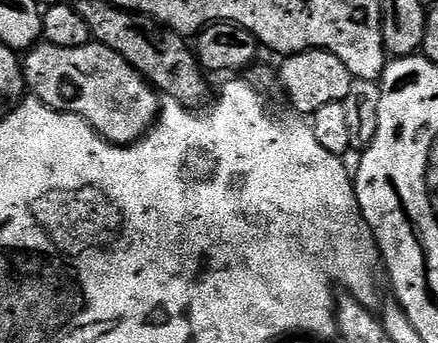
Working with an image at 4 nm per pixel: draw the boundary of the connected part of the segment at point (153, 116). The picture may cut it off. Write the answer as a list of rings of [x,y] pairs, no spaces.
[[[36,44],[26,51],[21,65],[26,89],[34,97],[63,114],[81,116],[112,146],[138,142],[159,117],[161,98],[155,87],[117,52],[104,46],[57,48]]]

